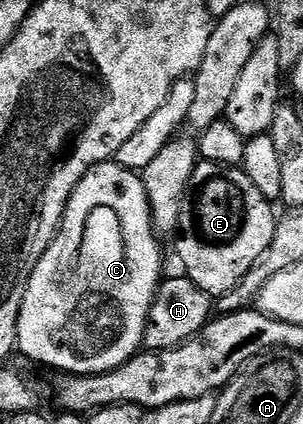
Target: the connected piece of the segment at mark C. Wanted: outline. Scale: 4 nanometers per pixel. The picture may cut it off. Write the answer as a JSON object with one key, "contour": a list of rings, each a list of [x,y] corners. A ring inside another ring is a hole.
{"contour":[[[117,161],[96,165],[83,177],[80,185],[76,185],[66,206],[58,236],[52,241],[52,245],[44,253],[44,257],[40,257],[40,265],[36,265],[36,269],[32,273],[32,281],[29,289],[24,293],[24,305],[20,309],[18,318],[17,350],[23,351],[34,363],[43,363],[46,367],[55,367],[53,369],[55,372],[72,375],[99,375],[105,371],[115,371],[120,365],[127,363],[133,355],[139,354],[146,338],[146,322],[158,292],[158,284],[164,278],[162,247],[158,242],[160,239],[155,232],[154,221],[150,217],[150,202],[146,196],[146,187],[142,184],[141,174],[124,169]]]}

